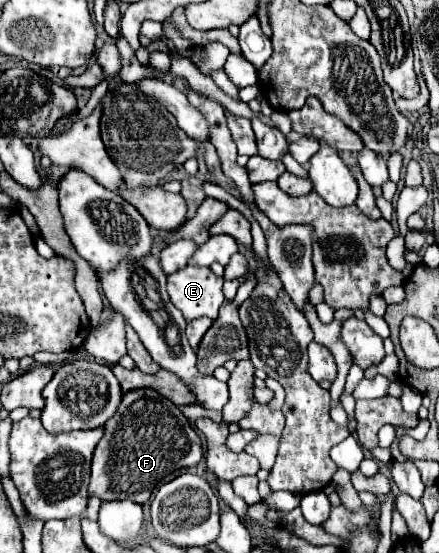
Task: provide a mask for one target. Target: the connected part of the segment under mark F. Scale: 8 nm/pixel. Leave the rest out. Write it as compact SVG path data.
M153 389L129 391L123 395L115 415L105 423L105 433L95 447L89 497L99 497L101 501L131 499L143 505L165 475L183 467L195 467L201 457L201 439L179 407Z

